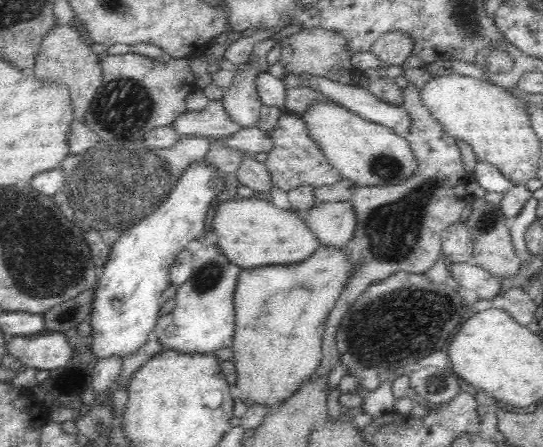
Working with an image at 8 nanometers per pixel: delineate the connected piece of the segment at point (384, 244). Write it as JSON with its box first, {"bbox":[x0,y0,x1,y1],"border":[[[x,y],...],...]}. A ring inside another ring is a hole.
{"bbox":[305,82,475,385],"border":[[[410,82],[401,89],[404,98],[402,106],[405,109],[405,113],[407,113],[407,117],[409,117],[409,121],[411,121],[409,132],[407,136],[404,136],[404,139],[413,153],[416,167],[413,169],[412,175],[409,175],[402,183],[373,186],[359,185],[351,195],[349,201],[356,222],[354,233],[347,241],[347,244],[340,248],[350,264],[350,275],[345,281],[344,287],[341,289],[336,303],[326,320],[326,330],[322,336],[321,363],[313,371],[313,374],[309,376],[309,380],[305,380],[305,385],[308,382],[311,383],[312,381],[326,378],[337,366],[339,353],[337,353],[337,346],[335,345],[335,332],[339,328],[341,317],[345,316],[345,312],[357,300],[361,292],[371,283],[383,280],[387,278],[387,275],[392,275],[395,272],[403,271],[411,274],[424,274],[430,268],[433,268],[443,257],[442,236],[444,230],[449,228],[451,224],[464,220],[464,216],[469,210],[467,204],[472,204],[475,199],[465,189],[470,182],[470,176],[463,168],[463,161],[461,161],[461,153],[456,139],[449,136],[444,131],[444,128],[441,127],[441,124],[438,124],[432,118],[428,108],[424,107],[418,95],[417,85]]]}

